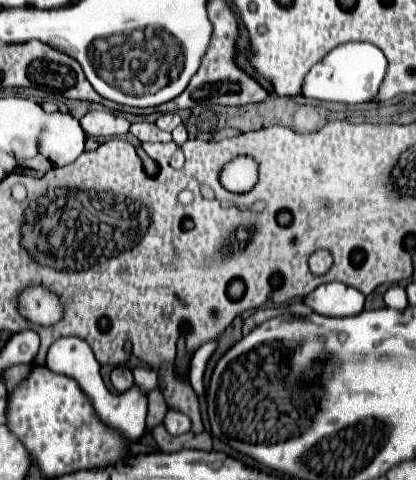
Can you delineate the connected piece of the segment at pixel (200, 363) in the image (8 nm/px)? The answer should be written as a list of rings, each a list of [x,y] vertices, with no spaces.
[[[210,341],[210,343],[204,343],[192,357],[192,363],[190,363],[190,383],[192,383],[192,389],[196,391],[196,395],[202,395],[204,393],[204,371],[206,371],[206,365],[208,365],[208,359],[212,357],[212,353],[216,351],[218,343],[216,341]]]

